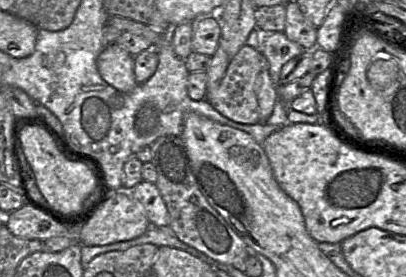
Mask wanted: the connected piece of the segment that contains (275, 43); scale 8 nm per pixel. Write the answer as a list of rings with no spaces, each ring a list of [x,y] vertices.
[[[284,32],[267,33],[266,35],[264,35],[263,41],[260,45],[260,49],[257,49],[257,50],[260,51],[268,61],[269,75],[275,86],[285,85],[285,84],[280,84],[280,73],[281,73],[282,67],[288,61],[300,55],[304,51],[306,51],[306,49],[304,49],[302,46],[300,46],[296,42],[289,40],[284,34]]]

